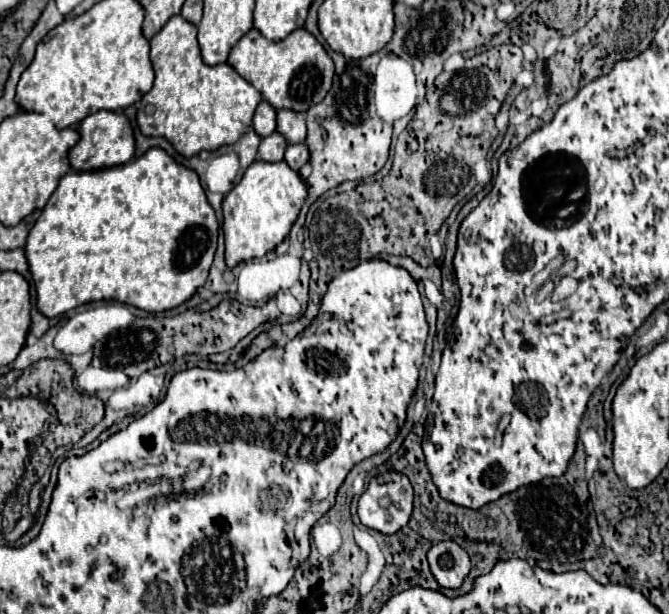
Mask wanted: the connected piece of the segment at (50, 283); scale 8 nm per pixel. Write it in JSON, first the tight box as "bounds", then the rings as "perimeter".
{"bounds":[25,147,219,317],"perimeter":[[[153,147],[145,155],[131,159],[129,163],[123,163],[123,165],[97,169],[97,171],[69,171],[67,175],[61,177],[59,187],[55,189],[55,193],[47,201],[45,209],[41,211],[41,217],[29,231],[27,245],[25,245],[25,255],[27,255],[29,269],[33,273],[33,281],[35,281],[35,289],[37,289],[37,307],[47,317],[57,317],[87,301],[101,301],[101,299],[121,301],[121,303],[127,303],[127,305],[133,305],[137,309],[151,311],[151,313],[173,309],[173,307],[185,303],[207,281],[209,267],[213,263],[213,253],[217,249],[217,237],[219,237],[219,221],[215,217],[213,207],[209,205],[209,201],[205,197],[205,189],[199,181],[199,175],[193,169],[177,163],[171,155],[167,155],[159,147]]]}

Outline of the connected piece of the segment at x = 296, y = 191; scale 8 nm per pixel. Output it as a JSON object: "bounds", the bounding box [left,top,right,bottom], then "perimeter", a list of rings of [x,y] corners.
{"bounds":[223,161,307,267],"perimeter":[[[255,161],[245,171],[243,179],[225,195],[223,201],[223,233],[225,233],[225,261],[235,267],[241,261],[263,257],[273,251],[291,231],[303,203],[307,199],[305,179],[293,171],[285,161],[269,163]]]}

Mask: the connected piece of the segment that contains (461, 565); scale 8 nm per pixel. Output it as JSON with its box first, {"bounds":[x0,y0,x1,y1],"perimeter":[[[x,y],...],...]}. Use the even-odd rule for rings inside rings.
{"bounds":[427,541,473,589],"perimeter":[[[455,541],[433,543],[427,559],[437,583],[445,589],[459,589],[473,567],[467,551],[461,549]]]}

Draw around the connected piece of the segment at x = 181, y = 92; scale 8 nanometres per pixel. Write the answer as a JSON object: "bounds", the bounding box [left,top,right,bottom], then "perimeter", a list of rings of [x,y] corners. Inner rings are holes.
{"bounds":[137,15,261,155],"perimeter":[[[175,15],[151,39],[151,63],[155,69],[153,89],[143,95],[137,111],[137,123],[143,135],[165,137],[173,147],[185,155],[199,151],[215,151],[223,145],[235,143],[249,127],[261,93],[245,81],[229,63],[207,65],[201,57],[197,27]]]}

